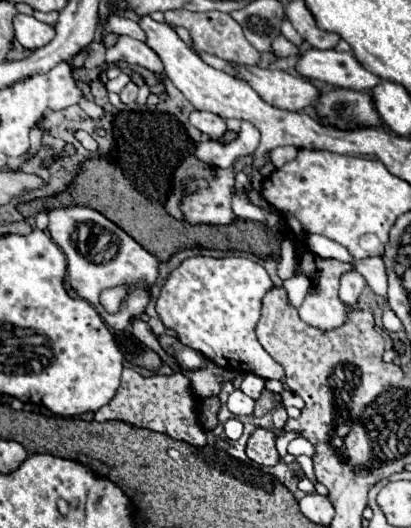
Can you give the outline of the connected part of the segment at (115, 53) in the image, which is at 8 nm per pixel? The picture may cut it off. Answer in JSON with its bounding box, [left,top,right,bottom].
[106,36,162,72]

